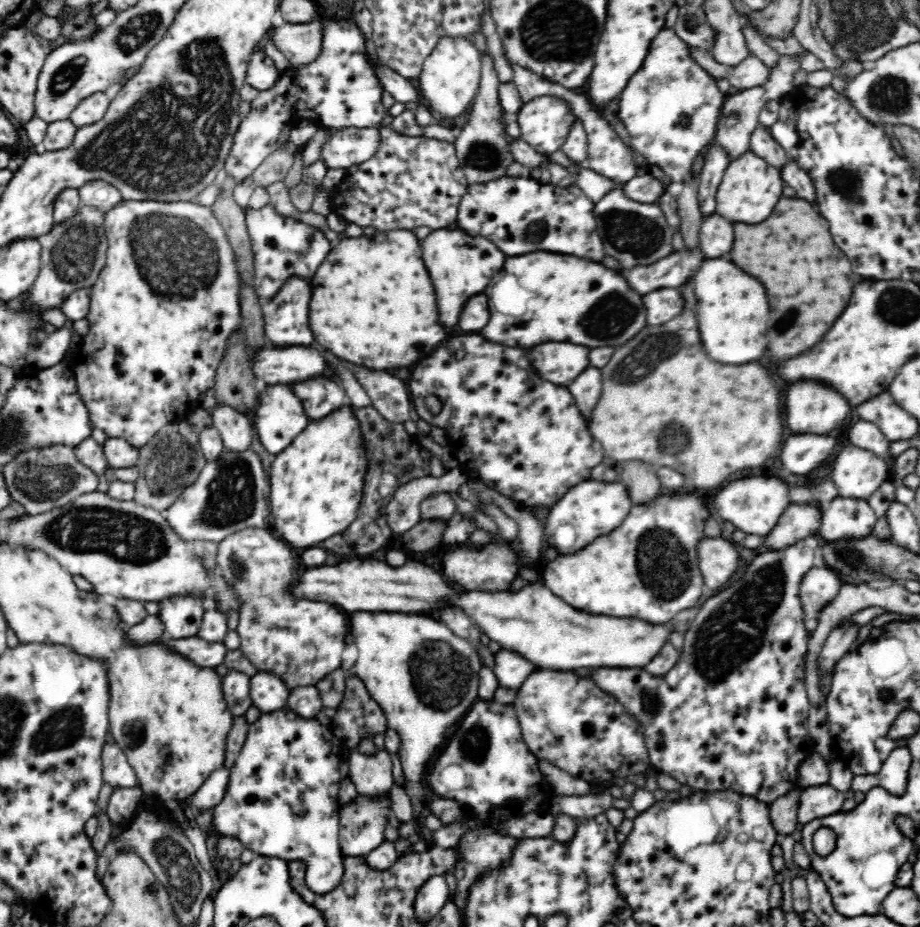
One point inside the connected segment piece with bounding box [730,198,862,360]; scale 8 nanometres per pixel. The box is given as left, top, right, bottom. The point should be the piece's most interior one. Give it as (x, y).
(792, 268)

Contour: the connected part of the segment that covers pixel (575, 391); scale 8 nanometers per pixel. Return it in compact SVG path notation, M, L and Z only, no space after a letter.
M588 368L582 372L574 383L568 387L572 395L573 402L580 409L580 414L584 417L586 425L589 426L594 407L598 404L600 390L602 390L602 374L598 368Z

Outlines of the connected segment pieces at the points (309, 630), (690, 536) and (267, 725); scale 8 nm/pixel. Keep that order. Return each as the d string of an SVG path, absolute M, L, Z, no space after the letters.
M267 527L244 528L228 534L217 543L216 567L230 583L234 583L236 593L242 599L240 610L240 650L259 671L277 674L288 688L315 686L328 673L333 673L343 665L342 654L347 646L346 636L351 632L348 614L337 605L328 602L310 602L296 599L289 587L294 578L294 558L290 546L276 538Z
M658 494L648 504L634 506L630 516L608 536L596 538L592 544L582 548L576 554L562 554L556 560L550 560L541 566L543 584L563 602L568 602L576 610L584 613L608 614L616 618L638 618L652 624L666 624L678 612L698 604L706 596L702 592L702 574L700 574L698 545L706 537L704 524L710 517L710 510L704 500L696 494L682 496L664 496Z
M284 707L270 713L263 713L256 722L249 726L247 731L246 740L242 744L242 748L238 753L238 758L234 760L230 768L230 782L226 789L224 798L213 807L213 822L215 826L215 834L224 836L229 834L235 836L244 844L245 848L252 850L257 855L262 855L268 858L280 858L285 862L302 862L305 871L304 884L314 894L325 895L331 890L334 890L343 881L343 872L346 856L342 852L342 847L339 838L339 810L341 804L338 802L339 786L341 785L340 777L340 762L342 752L345 745L341 740L338 740L333 734L330 725L322 725L318 718L306 719L297 714L291 708Z

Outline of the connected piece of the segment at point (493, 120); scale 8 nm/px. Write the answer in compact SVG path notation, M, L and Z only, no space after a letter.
M487 48L482 52L480 61L482 61L481 79L472 106L472 114L466 125L457 132L456 142L454 142L462 171L469 182L486 182L490 178L506 177L506 168L514 162L512 153L508 151L507 134L500 123L498 84L501 82L494 68L494 59Z

